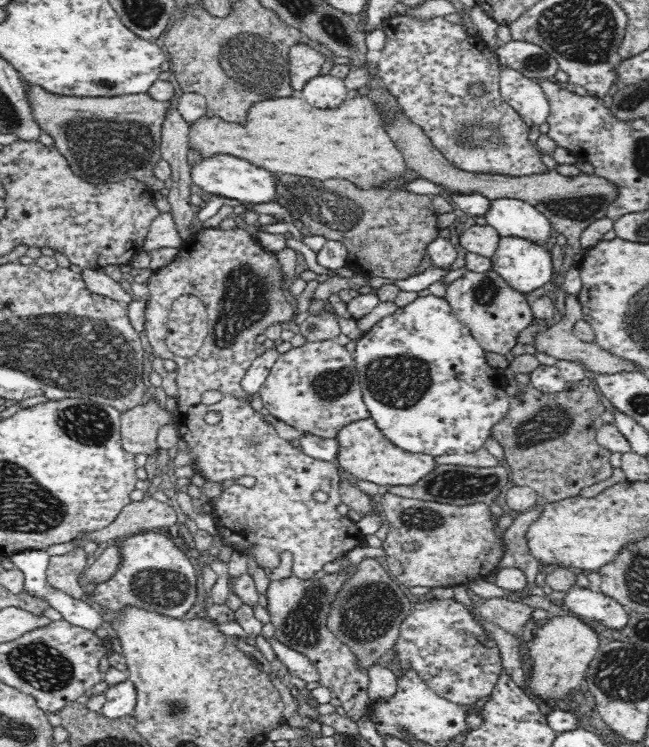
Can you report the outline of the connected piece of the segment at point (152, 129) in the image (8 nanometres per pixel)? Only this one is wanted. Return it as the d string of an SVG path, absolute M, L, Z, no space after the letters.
M26 86L27 96L31 104L31 112L33 112L36 122L39 124L39 127L47 132L53 139L55 143L55 148L68 160L71 170L80 176L82 180L94 185L100 184L113 184L122 182L128 178L134 178L143 184L146 184L150 189L159 191L164 187L162 181L156 178L154 175L154 167L161 160L161 128L162 122L164 120L164 114L166 108L168 108L168 103L166 101L157 101L148 96L148 93L142 94L133 94L133 95L120 95L120 96L111 96L111 97L78 97L78 96L58 96L54 93L46 92L42 87L36 86Z

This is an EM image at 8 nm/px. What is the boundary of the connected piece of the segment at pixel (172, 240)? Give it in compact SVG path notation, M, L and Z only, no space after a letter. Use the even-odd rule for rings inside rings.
M159 212L150 226L141 249L147 253L154 248L160 248L160 246L171 246L178 249L183 242L179 232L172 212Z

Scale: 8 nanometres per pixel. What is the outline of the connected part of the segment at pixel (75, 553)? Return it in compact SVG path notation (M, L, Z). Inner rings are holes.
M75 548L66 554L51 555L46 568L48 584L66 594L80 599L82 591L79 577L86 566L86 553L83 548Z

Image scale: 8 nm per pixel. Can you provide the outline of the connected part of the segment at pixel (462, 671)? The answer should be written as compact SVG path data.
M435 599L423 603L413 604L410 614L402 620L399 629L399 638L392 648L394 658L392 667L404 672L416 672L418 677L424 681L430 690L438 690L435 694L461 706L472 706L481 698L492 696L494 686L498 684L498 679L504 674L502 667L502 653L494 641L494 637L484 629L484 624L480 619L470 612L462 603L453 599Z

